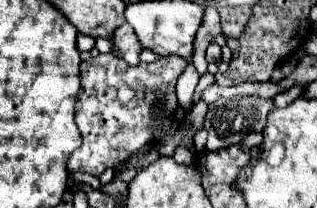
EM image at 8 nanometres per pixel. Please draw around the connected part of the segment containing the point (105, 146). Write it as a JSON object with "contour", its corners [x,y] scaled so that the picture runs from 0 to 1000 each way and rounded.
{"contour":[[[309,260],[303,279],[252,308],[259,423],[240,481],[240,596],[259,635],[259,702],[221,750],[215,817],[278,827],[315,846],[341,808],[366,808],[429,721],[473,702],[479,644],[479,510],[498,471],[517,471],[524,529],[543,548],[555,519],[555,385],[580,346],[587,288],[562,269],[505,269],[479,308],[404,317],[391,288],[347,260]]]}

